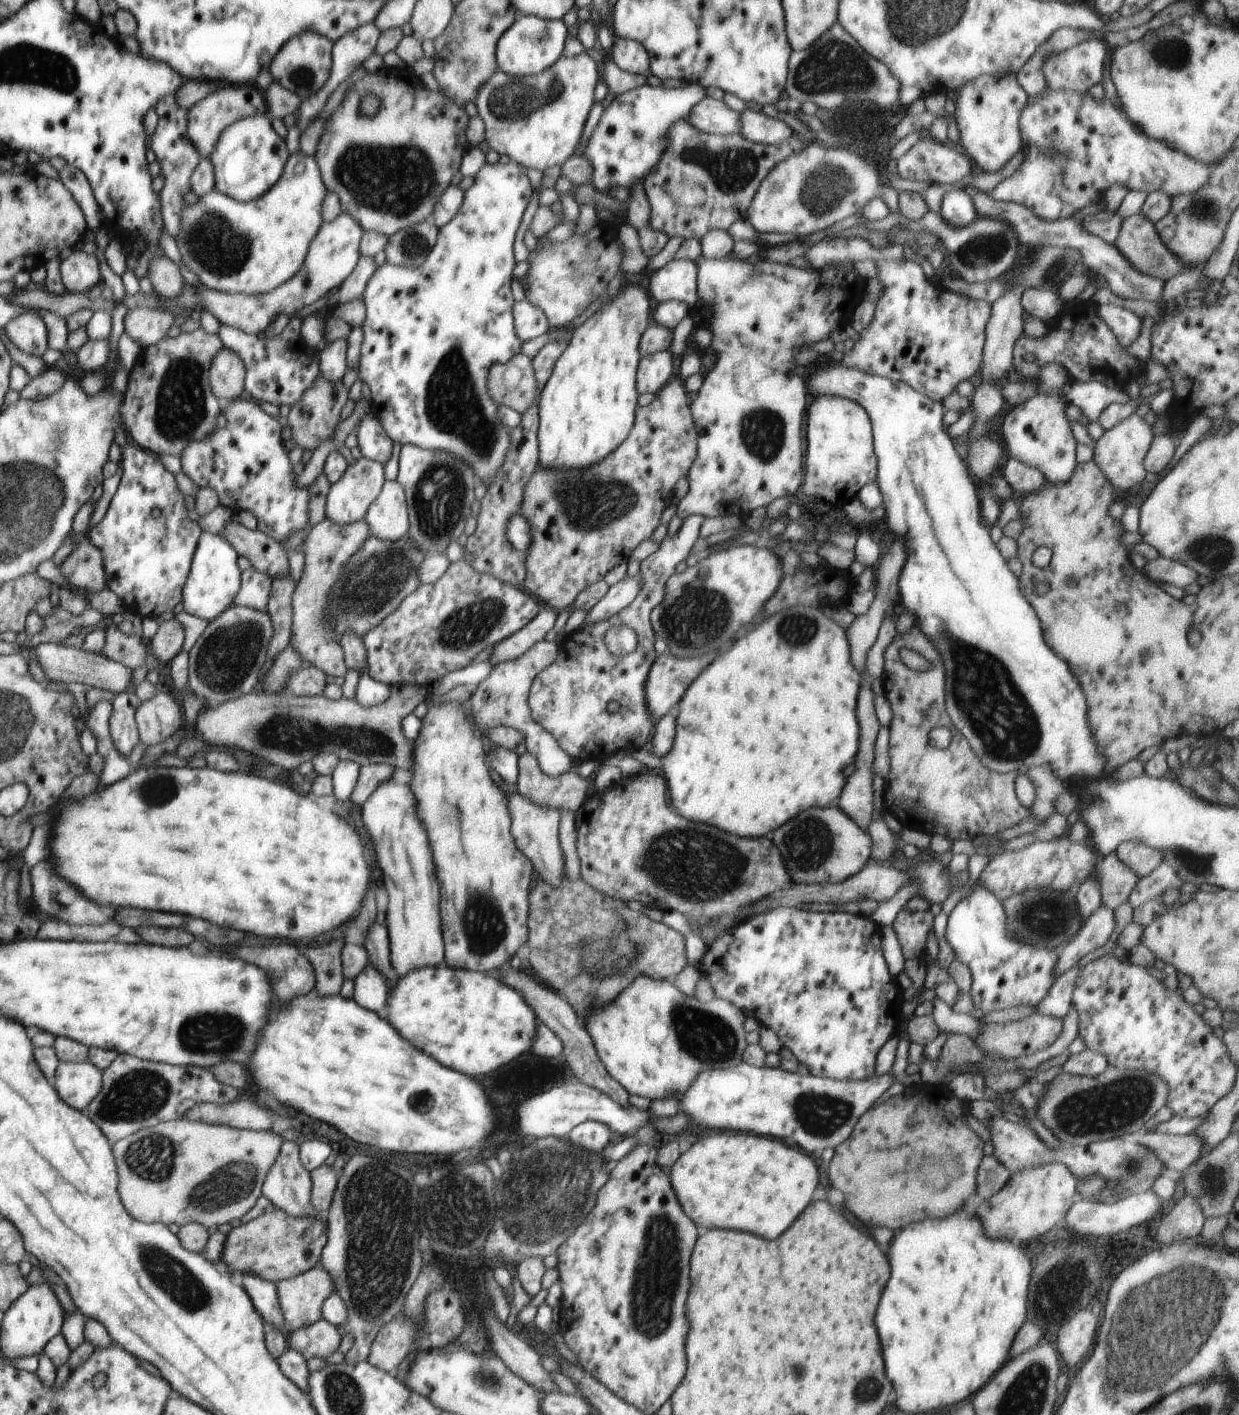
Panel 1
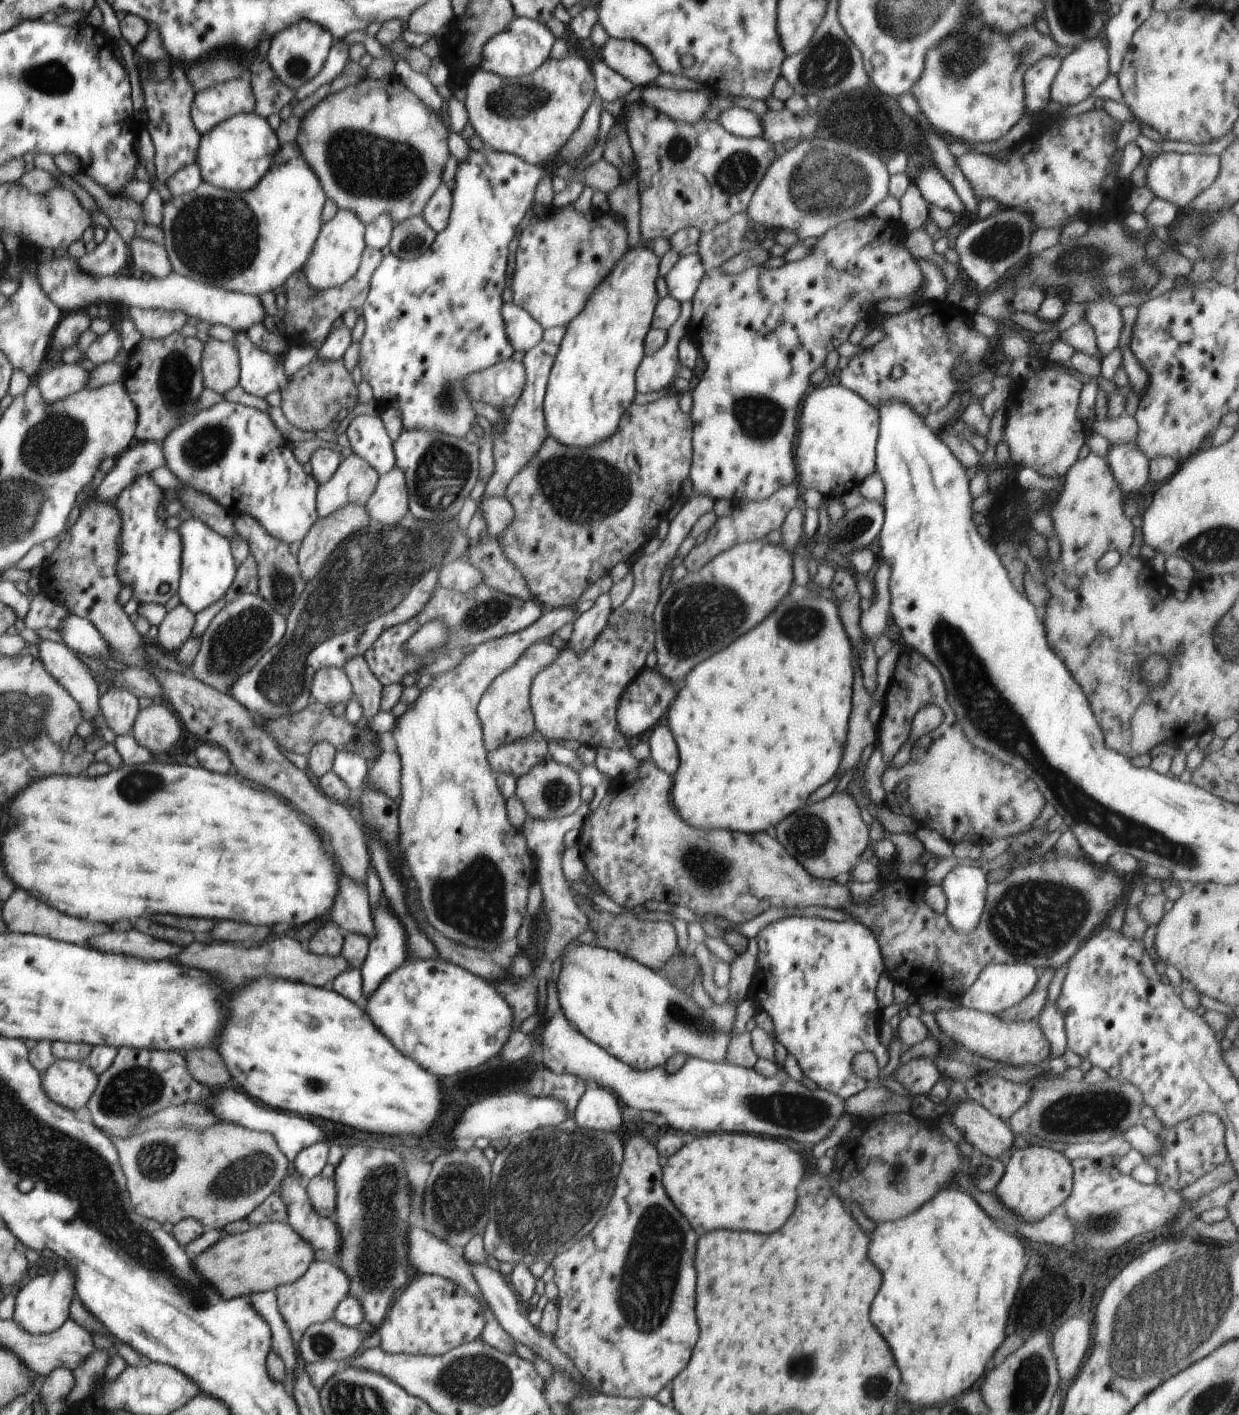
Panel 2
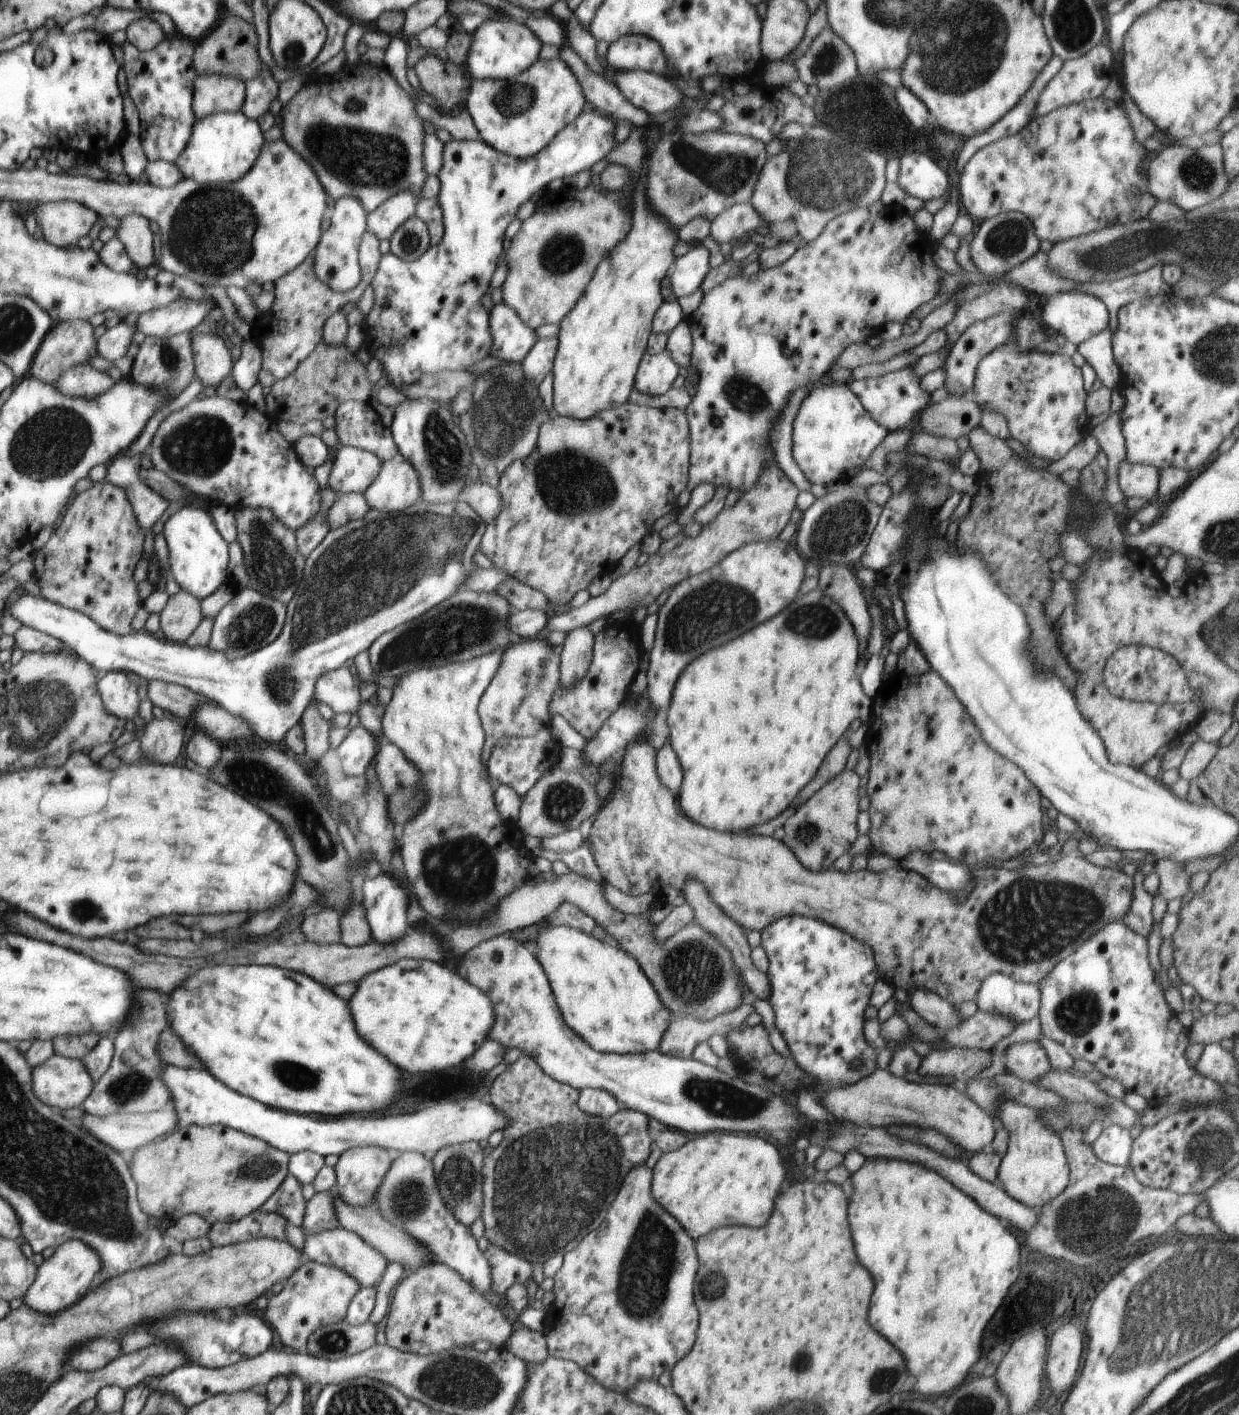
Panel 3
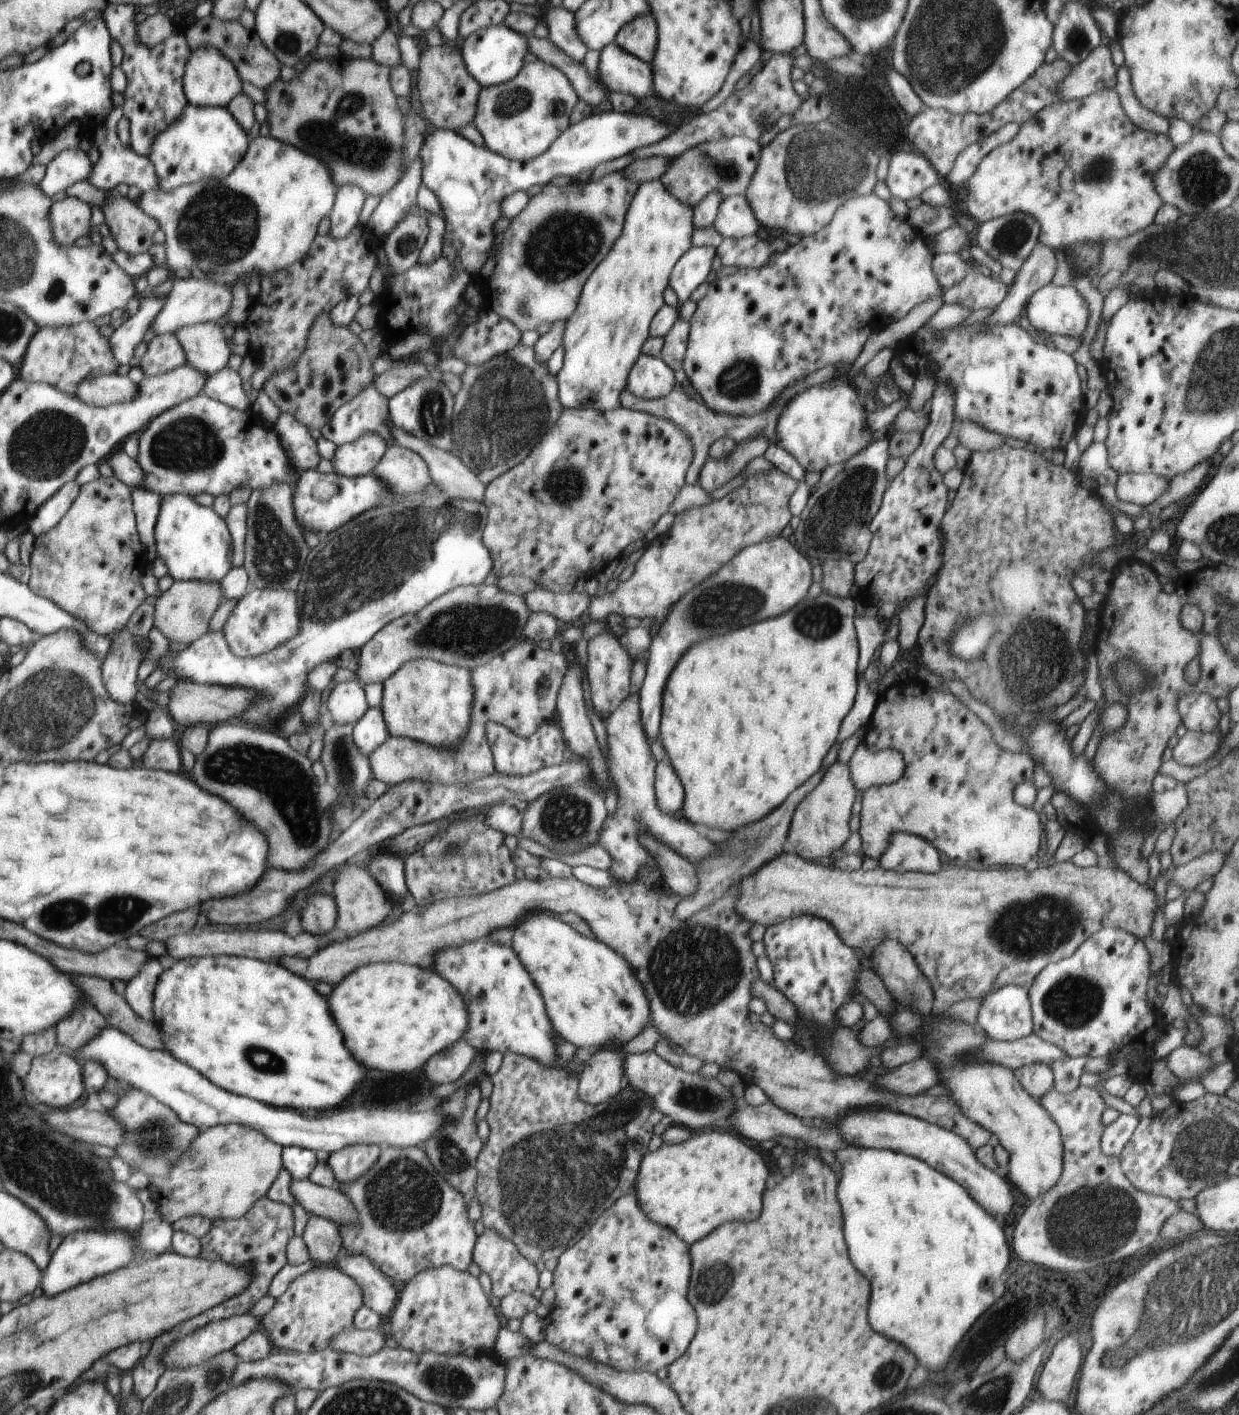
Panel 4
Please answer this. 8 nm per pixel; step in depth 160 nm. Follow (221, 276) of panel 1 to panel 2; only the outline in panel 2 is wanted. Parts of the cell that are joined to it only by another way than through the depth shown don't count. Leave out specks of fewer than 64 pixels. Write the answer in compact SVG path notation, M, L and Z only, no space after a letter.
M284 143L280 146L275 160L268 169L268 172L262 176L261 180L257 182L256 186L244 192L233 191L215 187L210 183L202 183L195 191L189 192L182 196L173 196L170 200L163 201L162 207L162 222L161 228L164 232L164 246L169 258L172 270L179 275L193 278L198 282L206 283L207 285L214 285L221 289L229 291L236 291L246 293L249 295L258 296L263 292L273 291L276 288L283 286L284 282L291 275L304 268L310 253L312 252L314 243L318 238L321 226L323 225L321 212L326 202L327 196L322 188L321 182L317 174L310 168L310 165L303 157L302 151L299 146L294 143Z

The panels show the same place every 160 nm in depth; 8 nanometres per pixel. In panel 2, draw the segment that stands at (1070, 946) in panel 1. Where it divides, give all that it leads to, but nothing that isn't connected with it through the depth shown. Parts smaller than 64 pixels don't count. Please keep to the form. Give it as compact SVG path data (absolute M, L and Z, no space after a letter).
M1052 969L1040 971L1039 981L1037 982L1033 992L1017 1005L1003 1010L996 1016L999 1016L1006 1022L1036 1020L1041 1013L1044 1004L1046 1004L1048 984L1050 984L1054 972L1055 971Z

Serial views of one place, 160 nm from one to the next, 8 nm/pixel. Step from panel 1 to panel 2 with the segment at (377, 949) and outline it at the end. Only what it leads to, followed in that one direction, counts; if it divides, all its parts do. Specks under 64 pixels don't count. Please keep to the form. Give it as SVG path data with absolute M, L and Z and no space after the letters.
M340 874L338 896L329 910L332 922L348 932L362 933L368 940L374 936L374 924L370 918L366 884L358 884Z

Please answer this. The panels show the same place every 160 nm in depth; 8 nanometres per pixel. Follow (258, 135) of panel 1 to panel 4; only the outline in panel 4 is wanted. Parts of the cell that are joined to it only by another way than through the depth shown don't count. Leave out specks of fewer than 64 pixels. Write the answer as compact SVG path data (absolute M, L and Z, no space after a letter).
M188 103L180 116L153 138L146 157L154 165L158 188L166 191L186 183L226 178L241 161L250 140L226 107L194 106Z

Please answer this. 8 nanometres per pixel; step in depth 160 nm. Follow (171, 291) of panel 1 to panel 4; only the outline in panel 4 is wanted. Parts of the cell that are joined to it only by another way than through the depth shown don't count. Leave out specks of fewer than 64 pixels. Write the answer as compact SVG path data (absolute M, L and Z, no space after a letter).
M110 189L101 209L120 251L140 254L150 248L152 236L160 228L160 223L138 208L134 198L129 199L117 189Z

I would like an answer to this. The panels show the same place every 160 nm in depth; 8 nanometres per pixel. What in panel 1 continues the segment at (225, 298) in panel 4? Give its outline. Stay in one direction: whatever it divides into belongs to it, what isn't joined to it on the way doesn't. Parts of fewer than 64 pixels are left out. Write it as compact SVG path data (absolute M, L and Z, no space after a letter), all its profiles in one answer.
M136 307L127 310L123 325L124 332L137 342L142 350L157 345L170 330L174 314L151 307Z

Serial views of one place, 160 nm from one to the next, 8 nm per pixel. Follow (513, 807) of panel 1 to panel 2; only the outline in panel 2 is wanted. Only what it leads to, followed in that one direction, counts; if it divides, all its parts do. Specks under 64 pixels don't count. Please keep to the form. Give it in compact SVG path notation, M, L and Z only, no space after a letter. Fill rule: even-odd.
M583 801L570 816L559 819L532 819L527 816L523 826L519 828L519 836L524 836L528 851L535 862L536 879L543 892L542 916L547 917L549 927L543 944L543 960L550 964L558 960L570 941L589 930L588 912L576 902L575 896L570 892L561 867L561 858L566 850L563 846L565 834L571 829L580 830L584 819L590 812L589 803ZM561 852L563 854L560 854Z

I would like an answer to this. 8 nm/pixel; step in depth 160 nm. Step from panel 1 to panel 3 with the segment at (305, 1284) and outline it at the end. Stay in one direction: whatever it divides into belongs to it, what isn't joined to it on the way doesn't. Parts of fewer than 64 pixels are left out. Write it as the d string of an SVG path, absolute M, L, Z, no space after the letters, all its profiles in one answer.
M305 1259L297 1270L284 1280L283 1290L269 1300L265 1312L262 1313L266 1316L268 1324L272 1324L272 1328L276 1330L280 1342L282 1342L284 1346L288 1346L288 1348L292 1348L292 1350L300 1350L302 1353L307 1350L309 1336L318 1327L345 1320L348 1305L360 1289L359 1282L342 1269Z

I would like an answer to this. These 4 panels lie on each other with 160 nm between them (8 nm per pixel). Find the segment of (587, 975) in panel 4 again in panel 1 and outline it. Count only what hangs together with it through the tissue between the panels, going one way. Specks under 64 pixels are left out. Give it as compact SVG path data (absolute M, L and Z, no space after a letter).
M639 974L622 989L609 1005L590 1005L582 1024L591 1036L600 1062L608 1074L617 1080L629 1094L638 1094L650 1100L676 1095L680 1100L699 1072L711 1069L709 1062L740 1062L747 1040L744 1032L746 1014L726 999L714 998L703 1003L695 996L688 996L668 982Z

